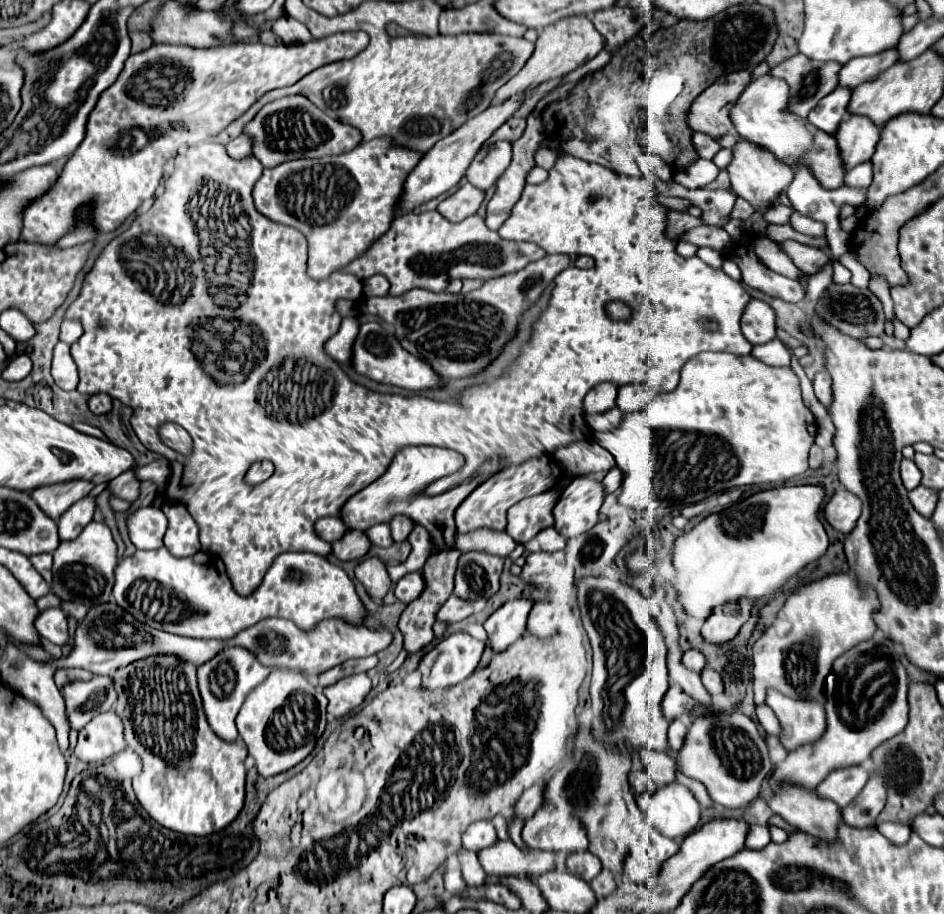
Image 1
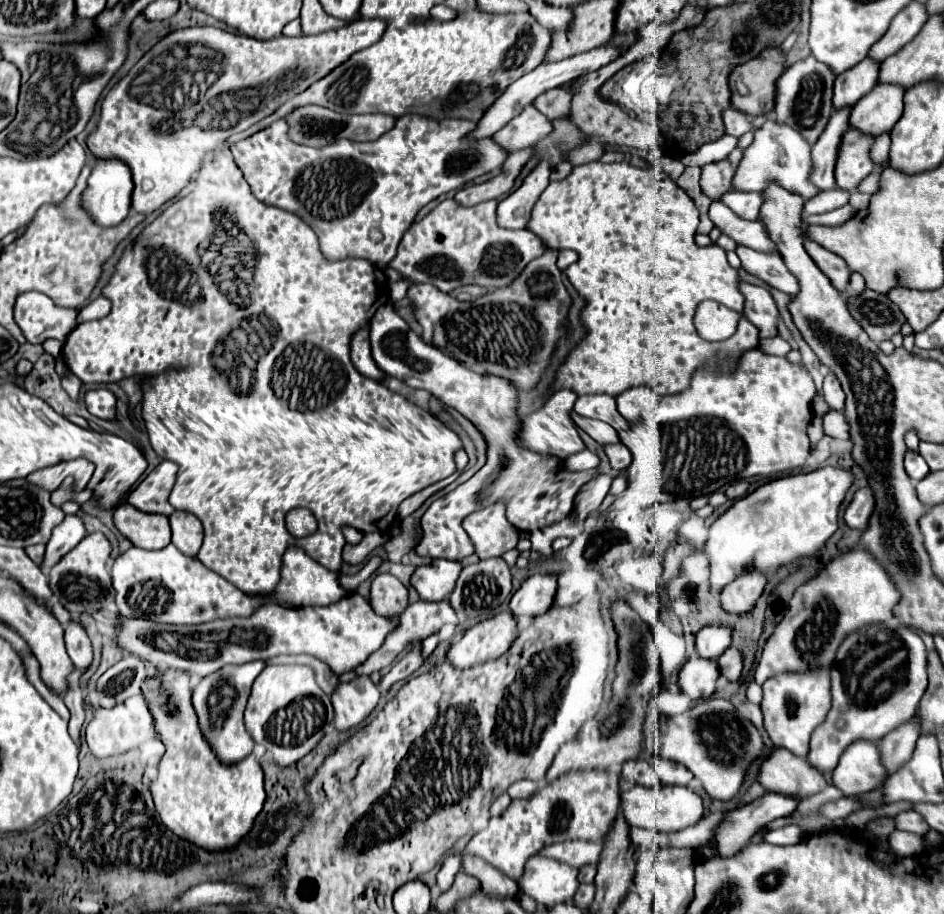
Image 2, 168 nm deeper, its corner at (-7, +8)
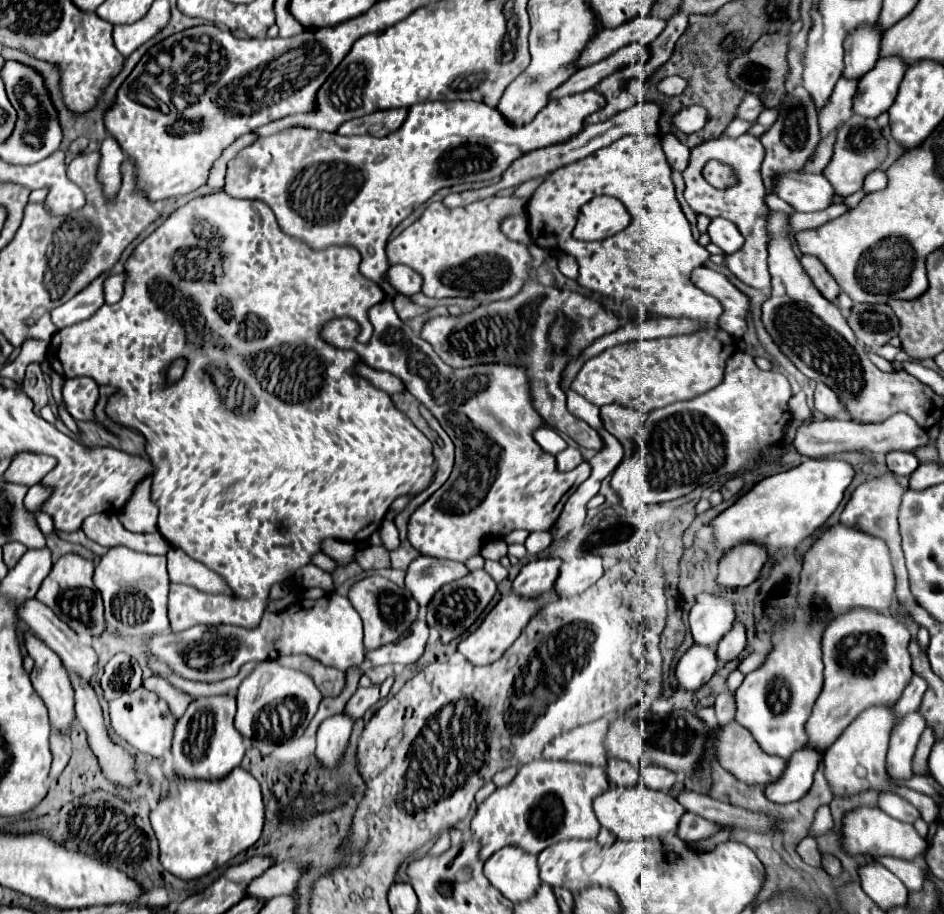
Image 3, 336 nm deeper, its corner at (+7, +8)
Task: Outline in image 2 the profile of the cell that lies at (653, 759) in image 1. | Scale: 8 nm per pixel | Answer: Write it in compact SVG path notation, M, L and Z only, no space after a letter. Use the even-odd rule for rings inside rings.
M652 756L650 764L654 766L656 776L664 786L686 786L692 780L690 770L686 770L684 766L678 766L678 762L666 762Z

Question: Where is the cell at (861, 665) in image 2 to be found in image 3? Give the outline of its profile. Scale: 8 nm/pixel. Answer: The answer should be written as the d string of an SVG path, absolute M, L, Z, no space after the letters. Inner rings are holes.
M854 608L836 616L822 636L824 688L806 722L808 746L824 754L844 728L868 706L892 706L912 678L912 658L908 652L910 632L894 616L868 608Z

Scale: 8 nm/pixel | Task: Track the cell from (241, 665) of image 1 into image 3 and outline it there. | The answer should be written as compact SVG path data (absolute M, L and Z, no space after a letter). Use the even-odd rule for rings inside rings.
M232 694L202 696L190 702L188 710L176 722L174 728L172 756L174 756L174 772L178 776L220 780L242 762L246 748L242 734L232 724L234 714L236 714L236 698Z

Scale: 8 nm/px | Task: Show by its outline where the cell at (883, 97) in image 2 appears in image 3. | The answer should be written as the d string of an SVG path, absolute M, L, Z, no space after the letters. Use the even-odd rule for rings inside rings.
M880 58L876 66L858 80L852 112L878 118L892 106L906 66L900 58Z

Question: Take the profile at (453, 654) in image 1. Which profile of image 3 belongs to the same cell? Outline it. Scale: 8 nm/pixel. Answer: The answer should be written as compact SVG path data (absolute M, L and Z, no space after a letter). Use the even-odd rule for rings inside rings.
M506 594L484 618L484 622L464 640L460 640L458 650L466 656L468 662L472 662L474 666L484 666L484 664L492 664L494 660L498 660L506 648L518 638L518 634L522 632L522 628L528 624L528 620L538 612L540 604L536 600L526 600L520 598L516 594Z

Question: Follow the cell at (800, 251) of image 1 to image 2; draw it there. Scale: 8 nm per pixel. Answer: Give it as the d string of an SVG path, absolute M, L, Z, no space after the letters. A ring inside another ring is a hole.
M806 240L804 246L806 246L806 252L810 254L810 258L818 264L818 268L830 278L832 286L834 286L836 290L844 292L846 286L848 286L848 280L850 280L850 270L848 270L848 266L846 266L846 262L844 262L840 256L836 256L834 252L818 246L818 244L812 242L812 240Z

